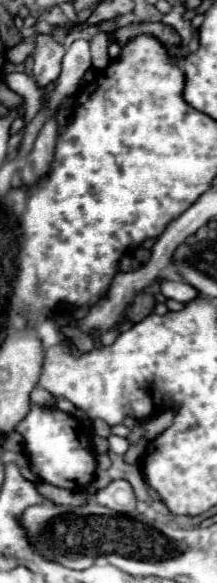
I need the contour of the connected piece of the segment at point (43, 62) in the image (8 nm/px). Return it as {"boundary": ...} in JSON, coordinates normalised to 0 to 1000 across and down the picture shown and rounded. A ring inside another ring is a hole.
{"boundary":[[[166,57],[157,60],[166,84],[147,91],[147,136],[184,153],[212,153],[230,139],[258,139],[286,118],[295,77],[249,67],[230,57]]]}

